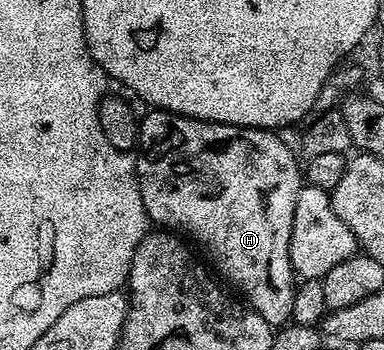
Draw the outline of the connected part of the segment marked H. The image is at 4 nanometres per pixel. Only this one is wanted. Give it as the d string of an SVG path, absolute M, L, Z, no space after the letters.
M155 108L149 109L147 112L148 115L143 115L140 118L140 141L135 159L136 179L140 185L142 204L148 213L149 223L169 232L175 232L185 239L193 238L212 257L212 262L216 265L217 270L215 273L229 287L236 286L235 293L253 310L256 310L258 316L262 316L262 320L266 320L266 324L270 324L273 328L289 325L294 308L294 292L298 285L298 275L292 269L292 261L290 260L290 232L294 226L294 204L298 204L302 185L301 163L299 161L296 163L291 148L279 138L281 135L270 130L255 130L253 126L231 126L221 122L203 122L197 118L187 118L181 114L171 114L168 110Z

